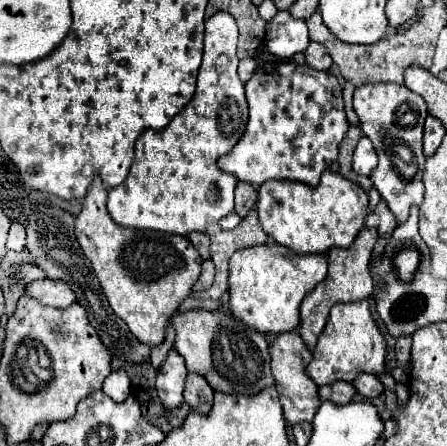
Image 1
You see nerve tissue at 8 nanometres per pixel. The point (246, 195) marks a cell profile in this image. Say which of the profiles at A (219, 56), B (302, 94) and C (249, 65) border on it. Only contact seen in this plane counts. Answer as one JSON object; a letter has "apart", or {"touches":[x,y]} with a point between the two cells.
{"A":{"touches":[233,196]},"B":{"touches":[248,182]},"C":"apart"}

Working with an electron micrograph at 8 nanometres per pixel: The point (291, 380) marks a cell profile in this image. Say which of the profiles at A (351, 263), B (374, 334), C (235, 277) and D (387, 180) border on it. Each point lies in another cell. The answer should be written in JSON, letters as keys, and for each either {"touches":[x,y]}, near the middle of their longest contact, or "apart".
{"A":{"touches":[302,341]},"B":{"touches":[308,373]},"C":{"touches":[282,333]},"D":"apart"}

